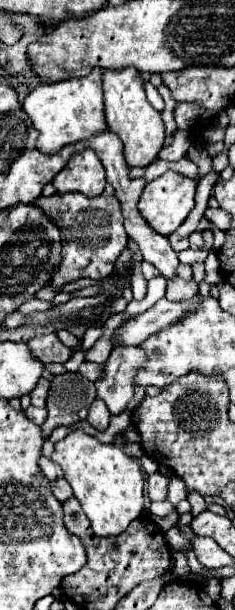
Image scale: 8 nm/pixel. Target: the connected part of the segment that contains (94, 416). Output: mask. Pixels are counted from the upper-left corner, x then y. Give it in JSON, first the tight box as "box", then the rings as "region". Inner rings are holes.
{"box":[86,401,110,431],"region":[[[94,401],[94,405],[90,405],[90,411],[88,411],[88,419],[86,419],[94,429],[98,431],[104,431],[108,427],[108,421],[110,421],[110,411],[106,409],[106,405],[102,405],[102,401]]]}

